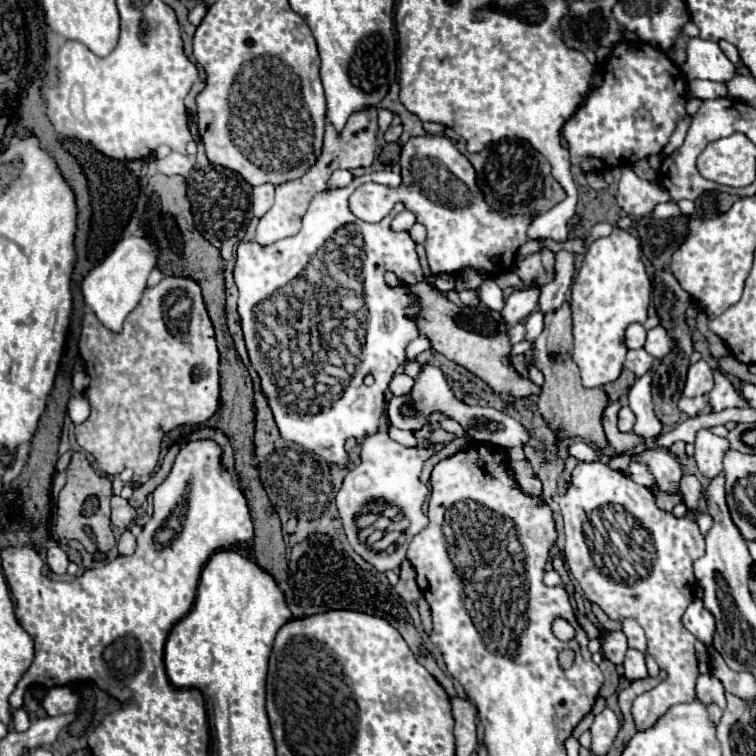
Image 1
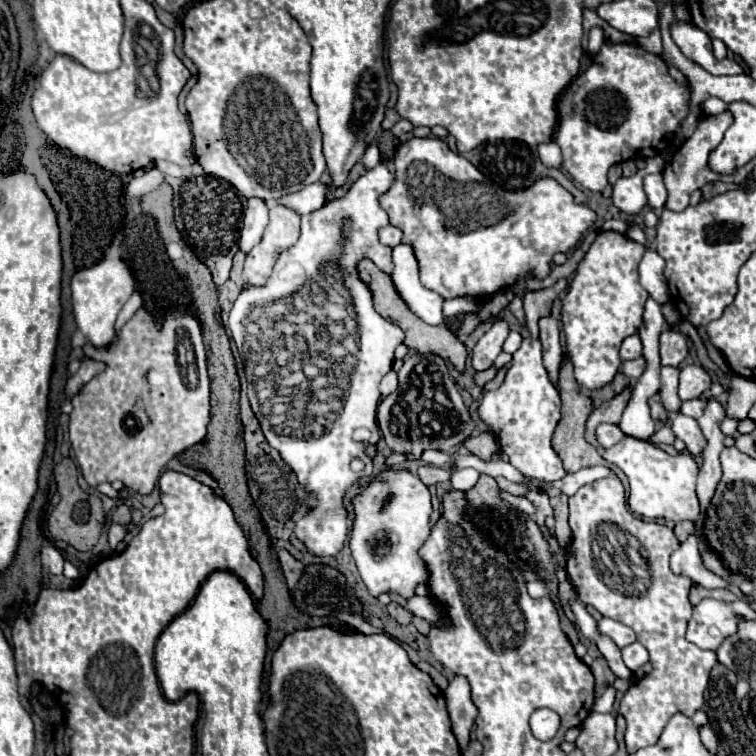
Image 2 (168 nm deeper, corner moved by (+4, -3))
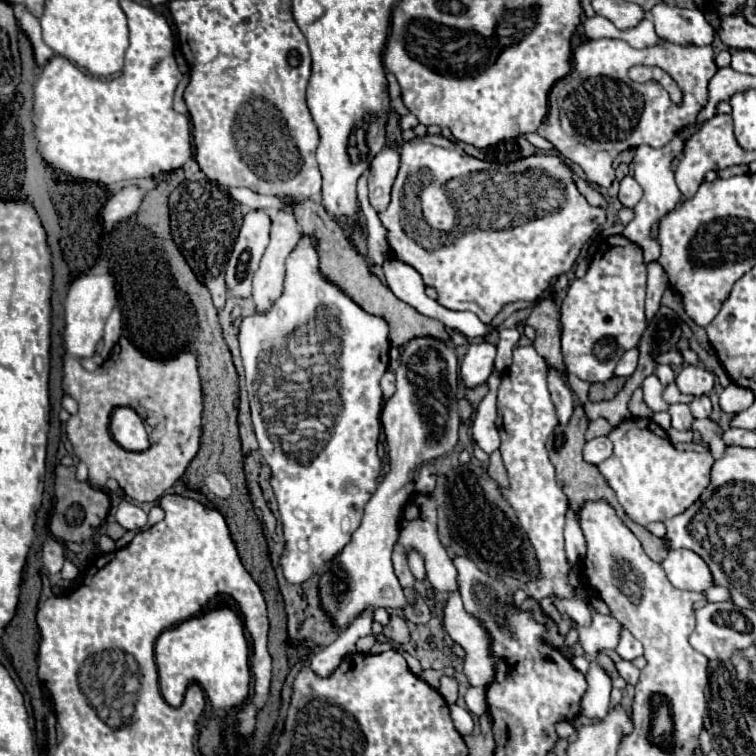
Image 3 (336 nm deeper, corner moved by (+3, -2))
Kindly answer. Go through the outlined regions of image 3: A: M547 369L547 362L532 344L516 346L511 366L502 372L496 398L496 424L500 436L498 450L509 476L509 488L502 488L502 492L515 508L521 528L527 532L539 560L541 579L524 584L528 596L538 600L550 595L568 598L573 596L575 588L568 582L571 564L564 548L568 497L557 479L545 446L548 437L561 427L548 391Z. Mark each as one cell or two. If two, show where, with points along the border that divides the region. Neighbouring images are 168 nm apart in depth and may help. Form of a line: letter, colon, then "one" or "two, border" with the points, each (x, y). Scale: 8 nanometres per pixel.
A: one

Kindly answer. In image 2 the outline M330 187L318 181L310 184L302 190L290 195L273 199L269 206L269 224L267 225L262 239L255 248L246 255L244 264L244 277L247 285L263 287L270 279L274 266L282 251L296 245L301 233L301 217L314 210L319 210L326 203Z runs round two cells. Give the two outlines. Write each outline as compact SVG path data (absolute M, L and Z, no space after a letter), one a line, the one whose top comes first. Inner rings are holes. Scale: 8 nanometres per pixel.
M318 181L306 186L298 192L273 199L271 204L285 205L286 208L293 209L294 212L297 212L297 214L302 217L304 214L322 208L326 203L329 190L329 186Z
M270 205L269 224L262 239L246 255L243 278L247 285L266 285L280 253L296 245L300 233L301 216L297 212L285 205Z

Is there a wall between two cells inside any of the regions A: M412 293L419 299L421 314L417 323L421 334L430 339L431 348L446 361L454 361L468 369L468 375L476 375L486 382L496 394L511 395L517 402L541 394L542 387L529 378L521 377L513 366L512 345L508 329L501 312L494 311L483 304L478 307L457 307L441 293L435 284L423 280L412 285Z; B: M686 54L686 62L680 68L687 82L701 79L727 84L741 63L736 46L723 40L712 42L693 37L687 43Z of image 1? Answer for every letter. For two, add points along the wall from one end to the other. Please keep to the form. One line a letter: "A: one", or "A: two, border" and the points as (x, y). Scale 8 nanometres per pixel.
A: one
B: two, border (718, 42), (717, 45), (723, 54), (735, 67)

